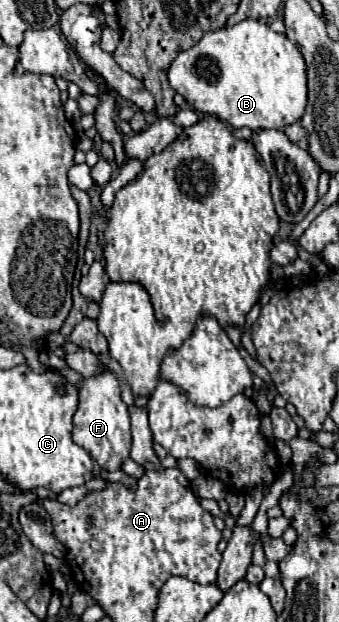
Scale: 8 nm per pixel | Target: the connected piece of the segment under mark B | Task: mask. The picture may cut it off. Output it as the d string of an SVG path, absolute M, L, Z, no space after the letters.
M242 20L234 26L208 32L190 50L180 52L168 70L170 86L186 98L198 114L210 114L232 128L274 128L284 130L302 118L306 106L306 64L298 48L284 36L274 32L266 20Z

